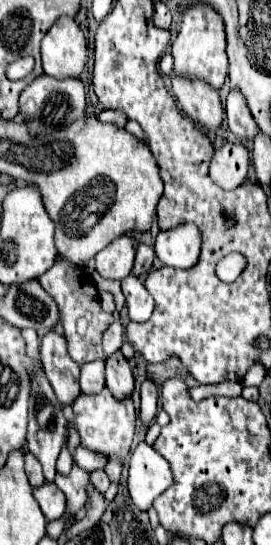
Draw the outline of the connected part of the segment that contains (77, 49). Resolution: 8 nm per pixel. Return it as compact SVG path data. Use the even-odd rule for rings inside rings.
M58 17L42 39L44 73L52 77L78 77L88 61L88 43L74 17Z

